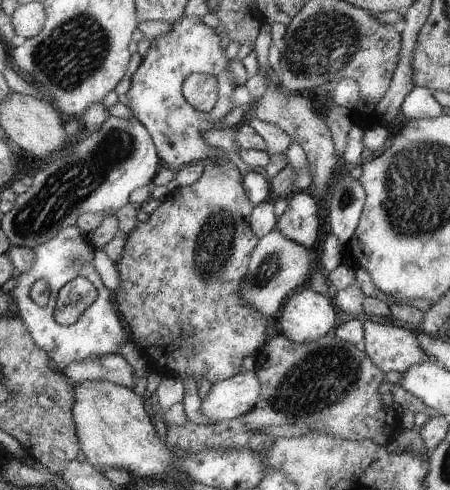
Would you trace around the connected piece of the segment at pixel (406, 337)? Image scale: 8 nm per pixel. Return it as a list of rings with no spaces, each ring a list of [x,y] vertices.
[[[363,317],[364,338],[362,350],[386,374],[391,371],[404,373],[414,365],[431,360],[429,352],[410,328],[396,328],[376,324]]]

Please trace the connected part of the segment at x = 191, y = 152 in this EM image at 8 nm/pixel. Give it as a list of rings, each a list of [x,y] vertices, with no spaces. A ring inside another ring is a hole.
[[[184,14],[180,22],[172,24],[168,34],[160,36],[160,40],[152,40],[148,54],[138,61],[140,66],[131,78],[130,90],[126,92],[130,98],[127,106],[130,106],[136,119],[148,128],[166,167],[176,173],[190,162],[222,160],[221,151],[204,142],[204,132],[213,130],[235,108],[232,96],[237,84],[228,70],[228,58],[220,46],[216,30],[206,26],[200,17]],[[193,73],[209,74],[218,79],[219,98],[210,112],[198,112],[183,96],[183,82]]]

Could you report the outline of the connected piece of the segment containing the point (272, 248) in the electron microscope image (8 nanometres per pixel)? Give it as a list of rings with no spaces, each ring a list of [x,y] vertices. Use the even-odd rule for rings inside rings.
[[[278,230],[262,236],[249,261],[245,282],[242,282],[241,296],[246,304],[256,308],[264,318],[276,318],[285,307],[292,293],[307,286],[317,263],[312,260],[312,252],[301,243],[294,243]]]

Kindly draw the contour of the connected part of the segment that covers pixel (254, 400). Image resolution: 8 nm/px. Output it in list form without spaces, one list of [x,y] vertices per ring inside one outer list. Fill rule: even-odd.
[[[254,371],[243,372],[234,378],[218,380],[210,386],[201,410],[212,423],[236,419],[250,413],[261,399],[261,382]]]

